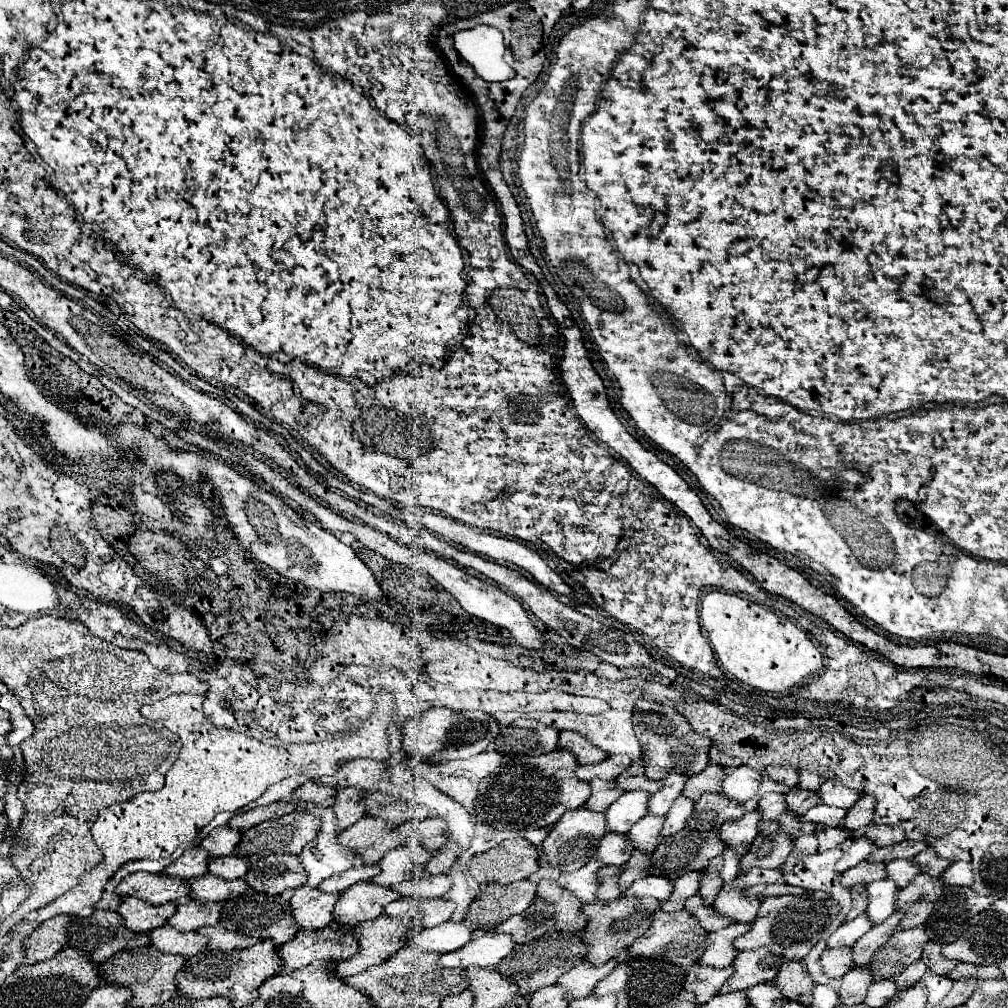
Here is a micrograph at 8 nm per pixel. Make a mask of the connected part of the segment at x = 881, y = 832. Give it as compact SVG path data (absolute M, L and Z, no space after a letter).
M869 826L865 830L865 838L869 838L875 846L885 848L901 842L905 838L901 828L889 828L889 826Z

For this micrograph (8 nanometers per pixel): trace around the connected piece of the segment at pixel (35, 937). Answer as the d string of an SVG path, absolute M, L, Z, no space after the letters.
M67 916L51 918L51 920L43 922L41 926L37 926L31 932L31 936L23 938L25 962L35 964L35 962L53 958L55 952L59 952L67 942L67 930L65 930L67 924L69 924Z

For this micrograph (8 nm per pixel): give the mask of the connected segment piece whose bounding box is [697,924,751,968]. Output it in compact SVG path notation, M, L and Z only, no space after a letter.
M731 924L723 930L707 934L707 948L699 956L697 964L711 966L711 968L727 968L733 962L735 952L737 952L733 948L733 940L737 936L743 936L749 930L749 926L751 924Z

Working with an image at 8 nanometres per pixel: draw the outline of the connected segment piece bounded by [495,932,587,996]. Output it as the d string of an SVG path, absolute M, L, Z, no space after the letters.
M547 932L541 938L535 938L535 940L527 942L527 944L515 946L515 950L507 958L503 958L503 962L499 962L495 966L495 970L499 974L503 974L505 980L511 980L513 984L517 984L519 994L529 996L529 994L537 992L539 988L553 986L561 974L565 974L567 970L573 968L573 964L583 960L585 952L587 952L587 948L581 944L579 934Z

